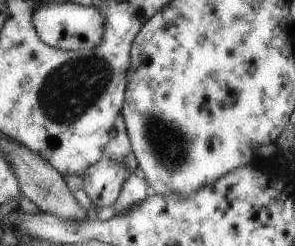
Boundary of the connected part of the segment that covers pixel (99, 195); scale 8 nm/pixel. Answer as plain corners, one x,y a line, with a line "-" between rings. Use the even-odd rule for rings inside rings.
106,157
85,172
84,192
98,207
114,206
130,174
124,162

